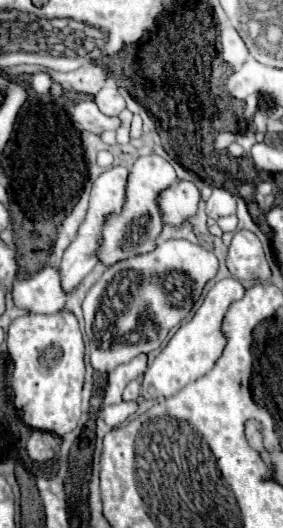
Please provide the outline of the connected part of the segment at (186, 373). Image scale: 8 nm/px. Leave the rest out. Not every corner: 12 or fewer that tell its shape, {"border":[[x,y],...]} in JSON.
{"border":[[236,278],[212,286],[148,366],[144,398],[168,398],[216,364]]}

